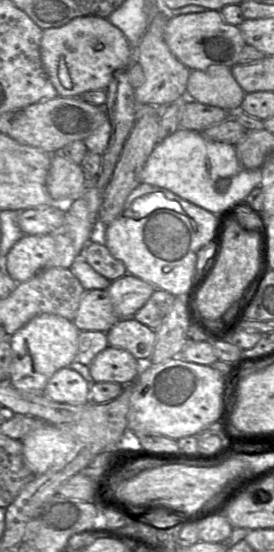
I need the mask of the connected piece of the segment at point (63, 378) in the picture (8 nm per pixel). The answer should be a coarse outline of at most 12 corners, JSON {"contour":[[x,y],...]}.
{"contour":[[64,367],[43,393],[58,403],[90,401],[90,384]]}

